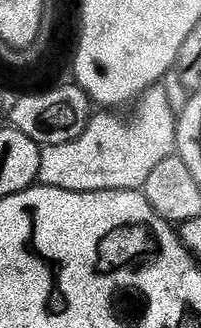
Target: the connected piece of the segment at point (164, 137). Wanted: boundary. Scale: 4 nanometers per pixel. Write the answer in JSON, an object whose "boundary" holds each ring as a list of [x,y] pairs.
{"boundary":[[[152,87],[147,90],[146,93],[143,94],[142,97],[138,98],[134,102],[133,110],[135,109],[135,114],[132,115],[131,118],[128,119],[128,121],[122,121],[119,117],[114,117],[114,112],[111,111],[99,111],[94,114],[91,118],[91,122],[89,123],[89,127],[85,127],[85,131],[83,134],[80,135],[77,139],[73,139],[69,143],[61,143],[60,145],[49,145],[46,146],[46,148],[43,149],[43,154],[41,155],[41,171],[39,172],[39,181],[42,182],[44,185],[48,185],[49,187],[53,187],[54,189],[64,189],[65,191],[77,191],[78,193],[92,193],[93,191],[117,191],[118,189],[133,189],[136,191],[142,190],[143,184],[145,183],[145,179],[149,179],[149,174],[155,170],[159,166],[159,164],[162,163],[165,159],[169,159],[174,153],[175,153],[175,123],[177,120],[177,114],[172,110],[171,107],[169,107],[168,102],[168,96],[165,95],[165,91],[161,87]]]}

